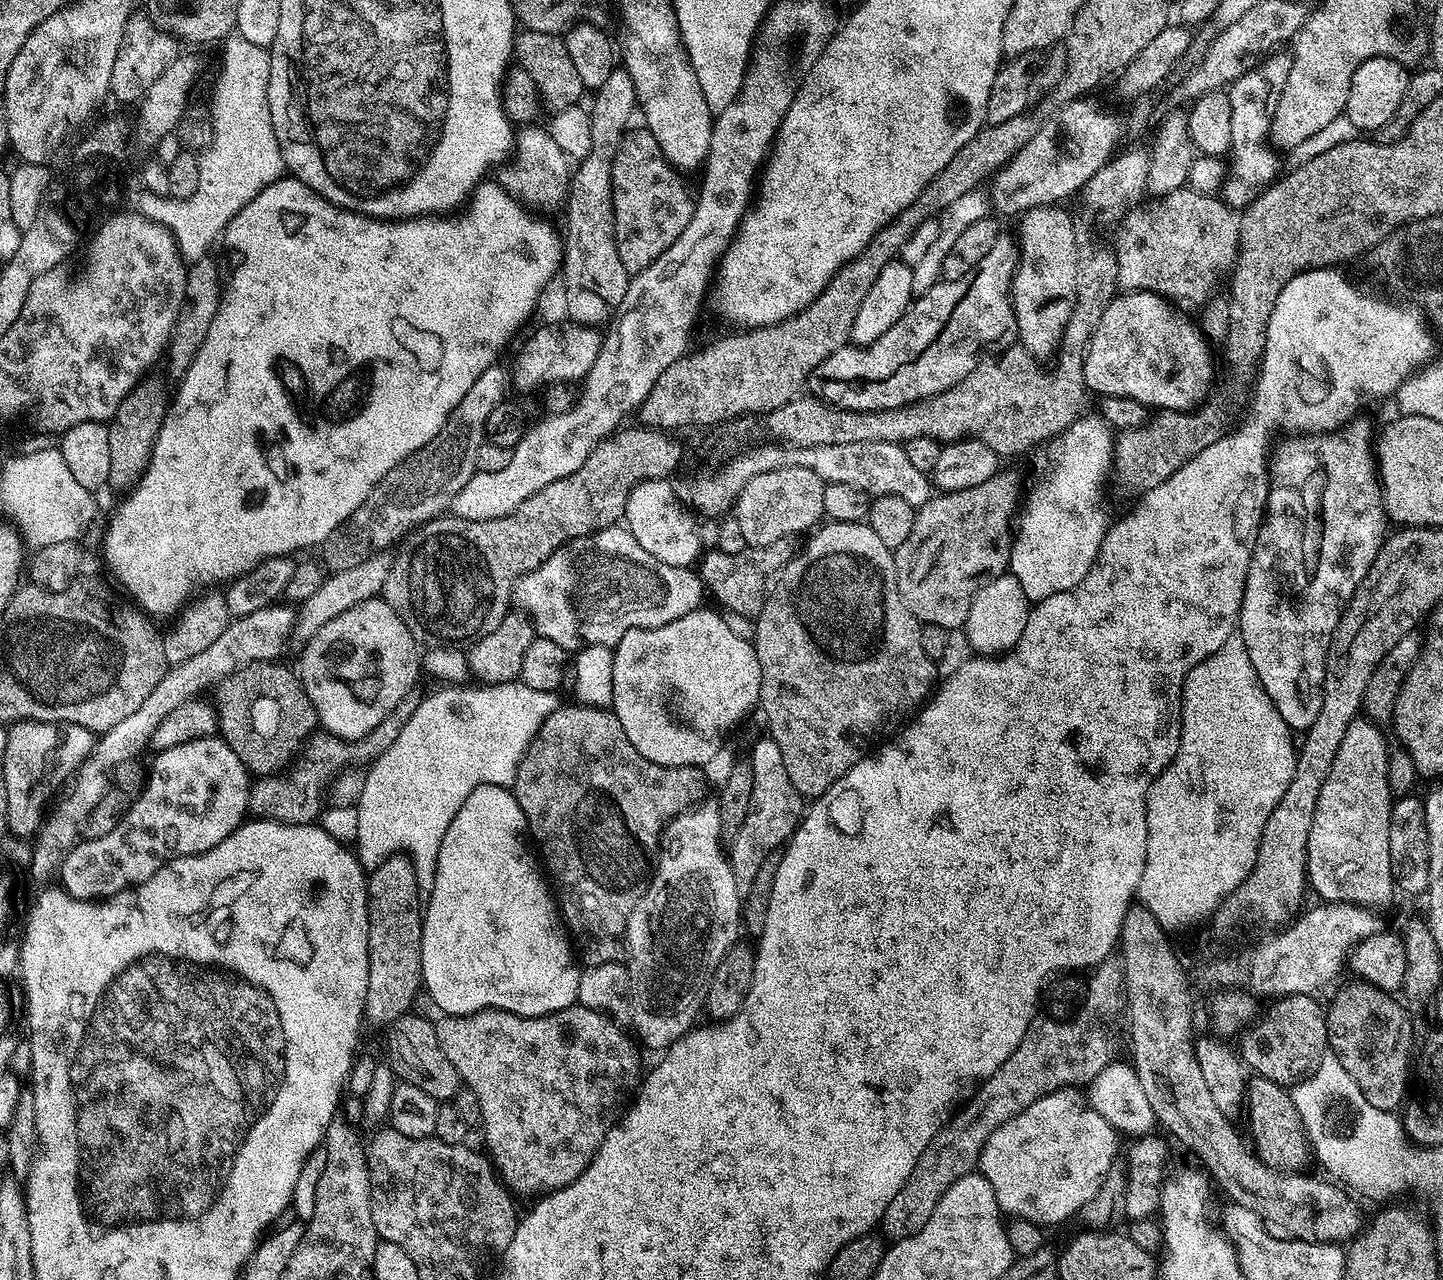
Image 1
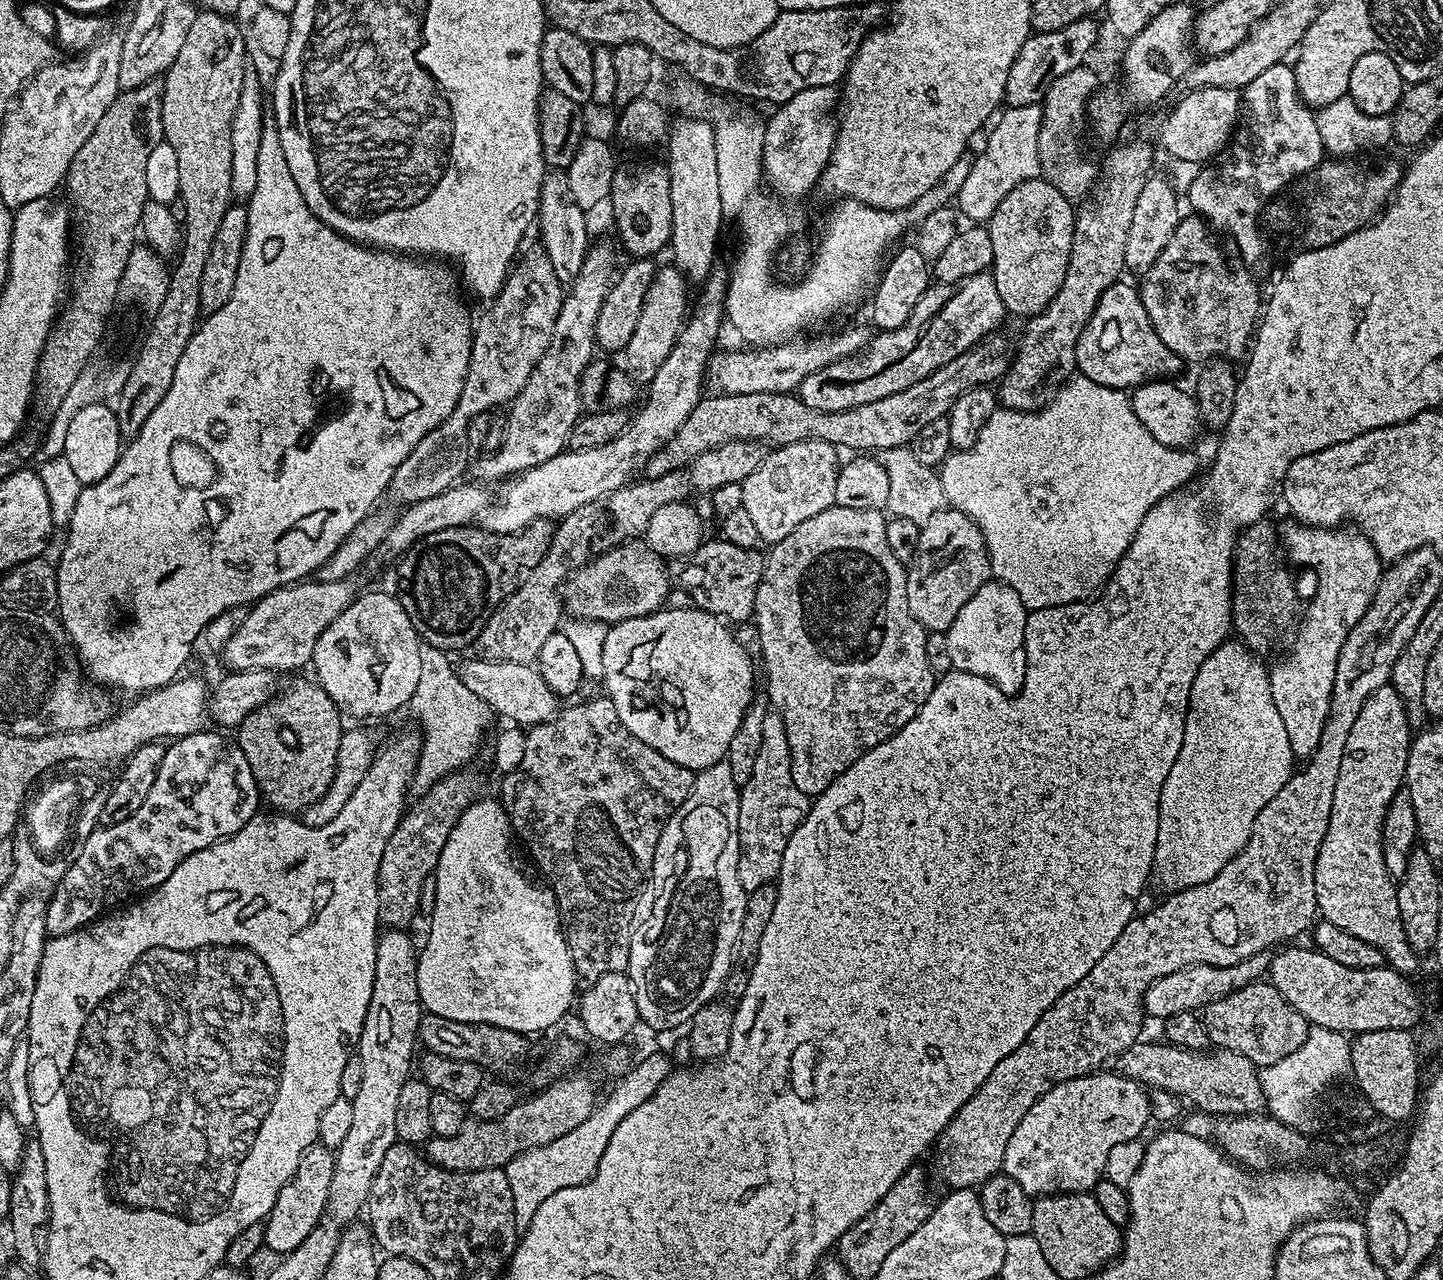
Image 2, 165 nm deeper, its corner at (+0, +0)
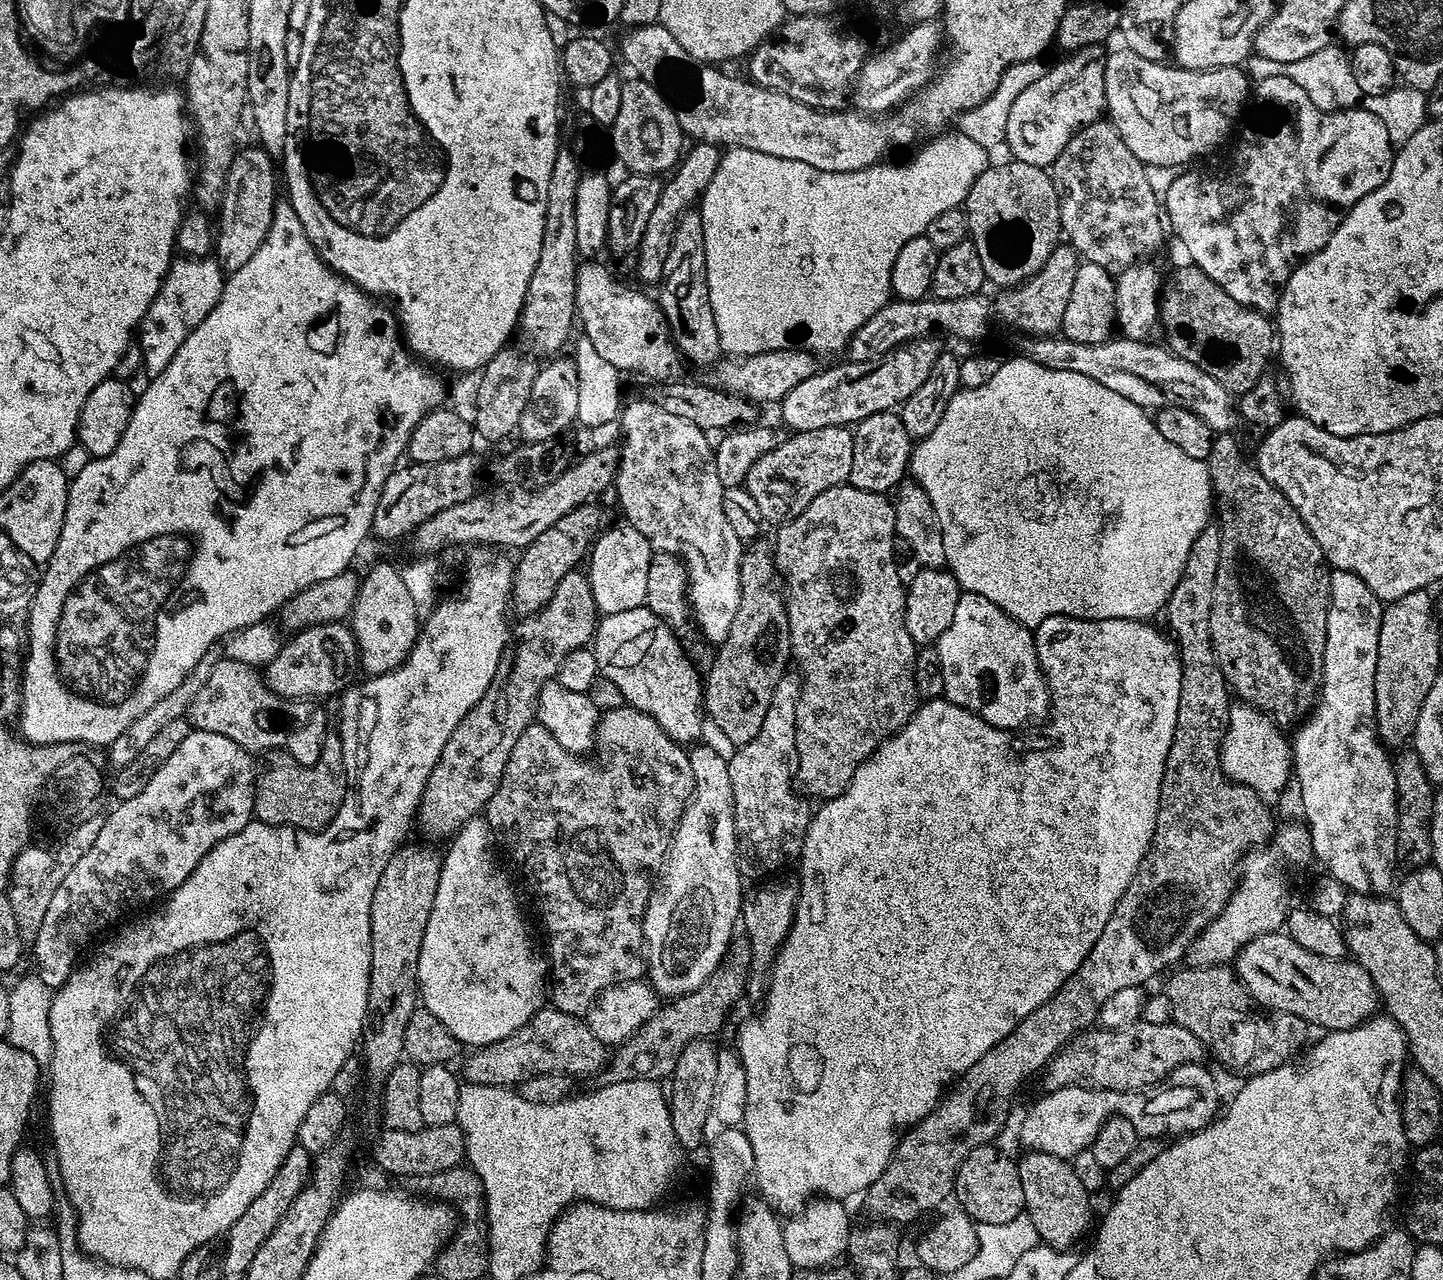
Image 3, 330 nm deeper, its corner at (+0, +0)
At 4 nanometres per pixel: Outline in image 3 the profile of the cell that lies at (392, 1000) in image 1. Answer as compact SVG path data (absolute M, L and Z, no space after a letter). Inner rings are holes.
M580 570L565 574L550 602L519 622L521 624L514 628L514 640L520 645L511 649L506 667L494 678L470 714L458 722L446 746L442 746L442 754L426 782L416 811L414 824L424 835L421 837L451 838L468 820L477 819L487 809L490 798L494 798L494 790L498 790L502 782L506 762L510 762L510 754L518 738L522 738L522 730L536 720L536 703L542 686L556 680L556 672L566 654L593 643L598 611L587 575Z

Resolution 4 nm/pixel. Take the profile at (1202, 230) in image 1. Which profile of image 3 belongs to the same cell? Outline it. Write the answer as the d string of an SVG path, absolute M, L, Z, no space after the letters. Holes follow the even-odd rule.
M1187 266L1180 268L1172 277L1165 279L1159 294L1159 327L1164 327L1168 335L1166 347L1178 358L1186 358L1186 362L1194 362L1210 378L1214 378L1227 392L1243 394L1257 384L1265 375L1268 359L1274 356L1274 324L1263 312L1255 312L1252 308L1242 306L1222 290L1201 268Z

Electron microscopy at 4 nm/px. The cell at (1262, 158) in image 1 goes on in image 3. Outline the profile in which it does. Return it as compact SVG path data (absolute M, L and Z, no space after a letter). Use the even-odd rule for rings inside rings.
M1279 74L1265 80L1257 79L1254 84L1254 102L1255 98L1256 105L1252 108L1252 117L1249 118L1248 125L1244 128L1244 137L1241 138L1240 145L1237 146L1236 153L1233 154L1232 161L1228 164L1228 169L1221 176L1208 176L1205 180L1200 172L1181 171L1180 176L1171 183L1170 190L1167 190L1162 200L1162 212L1166 217L1166 224L1171 235L1173 232L1180 239L1181 246L1188 251L1188 256L1192 259L1189 261L1195 267L1201 268L1218 286L1222 286L1222 290L1226 290L1226 294L1230 294L1234 302L1252 308L1255 312L1272 314L1275 313L1276 303L1280 301L1281 288L1284 287L1284 283L1290 278L1290 274L1301 260L1322 250L1322 246L1330 242L1330 234L1338 230L1345 214L1362 198L1366 198L1366 194L1378 190L1378 186L1382 186L1382 182L1390 178L1394 141L1392 133L1382 122L1382 118L1370 114L1370 110L1357 106L1344 108L1338 112L1323 112L1318 110L1318 106L1314 106L1314 102L1310 102L1310 98L1306 98L1306 90L1302 90L1302 86L1297 86L1296 83L1290 82L1290 78Z

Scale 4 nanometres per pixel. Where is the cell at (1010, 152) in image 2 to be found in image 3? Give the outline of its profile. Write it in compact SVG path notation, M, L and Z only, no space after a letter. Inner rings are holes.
M1098 44L1065 55L1060 58L1064 60L1045 70L1036 82L1018 95L1006 121L1003 141L1012 151L1011 159L1047 169L1079 128L1085 128L1105 115L1105 55L1105 49Z

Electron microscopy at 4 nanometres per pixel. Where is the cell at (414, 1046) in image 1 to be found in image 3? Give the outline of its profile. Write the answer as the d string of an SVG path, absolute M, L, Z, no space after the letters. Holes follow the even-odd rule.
M545 1006L534 1013L529 1020L514 1034L502 1038L493 1044L485 1044L477 1047L476 1052L464 1064L463 1079L470 1084L478 1086L494 1086L495 1088L515 1089L516 1084L524 1084L535 1076L552 1076L555 1072L565 1072L568 1076L588 1076L603 1071L608 1061L608 1048L602 1041L595 1037L594 1030L590 1030L587 1019L579 1016L571 1016L562 1010L551 1006Z

